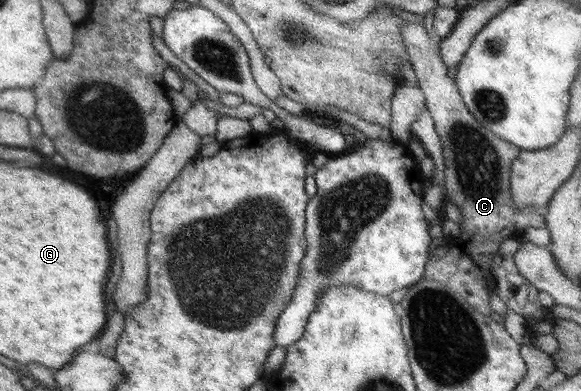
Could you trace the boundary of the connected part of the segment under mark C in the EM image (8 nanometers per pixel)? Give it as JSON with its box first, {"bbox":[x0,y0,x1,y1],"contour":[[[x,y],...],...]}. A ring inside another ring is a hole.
{"bbox":[402,22,547,256],"contour":[[[405,22],[405,28],[402,30],[403,43],[406,44],[407,54],[409,56],[409,65],[413,68],[419,90],[424,95],[425,108],[432,117],[433,125],[442,145],[442,159],[444,159],[444,189],[446,189],[446,198],[456,206],[460,213],[460,222],[458,229],[460,232],[456,238],[460,240],[496,240],[496,242],[476,242],[470,248],[462,246],[460,252],[470,256],[484,256],[484,254],[497,254],[499,244],[512,236],[516,230],[523,230],[527,227],[540,228],[545,227],[545,215],[547,208],[516,208],[513,196],[510,196],[510,166],[517,160],[519,150],[510,144],[510,141],[502,140],[492,131],[483,127],[468,111],[455,82],[446,75],[446,67],[440,60],[438,42],[433,42],[427,35],[427,29],[423,24],[417,22]]]}

